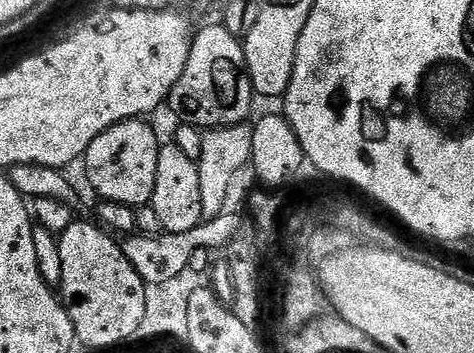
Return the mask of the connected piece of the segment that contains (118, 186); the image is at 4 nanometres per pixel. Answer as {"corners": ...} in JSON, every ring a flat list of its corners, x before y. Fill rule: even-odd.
{"corners":[[129,118,96,136,86,149,86,178,90,186,104,202,125,206,148,206,156,192,156,160,160,147,150,122,141,118]]}

